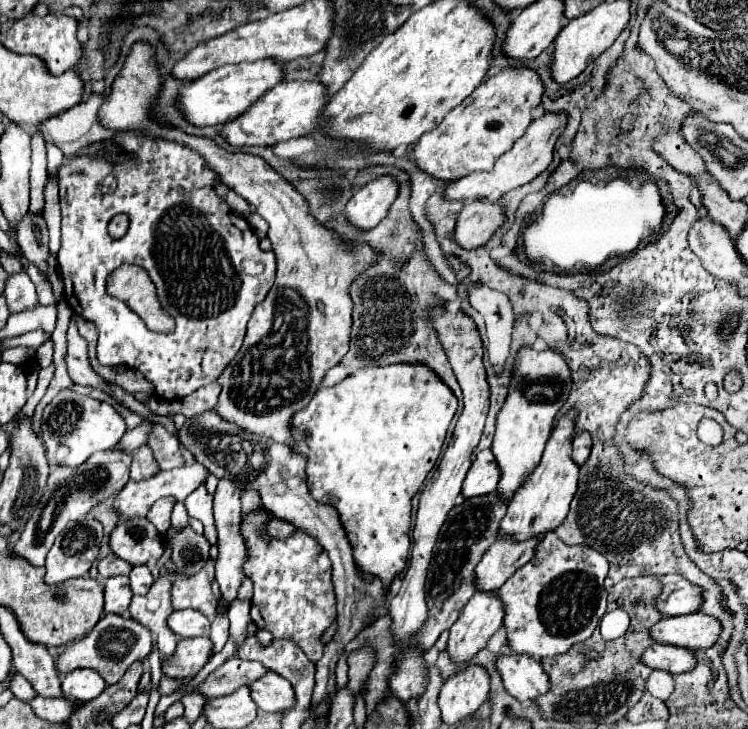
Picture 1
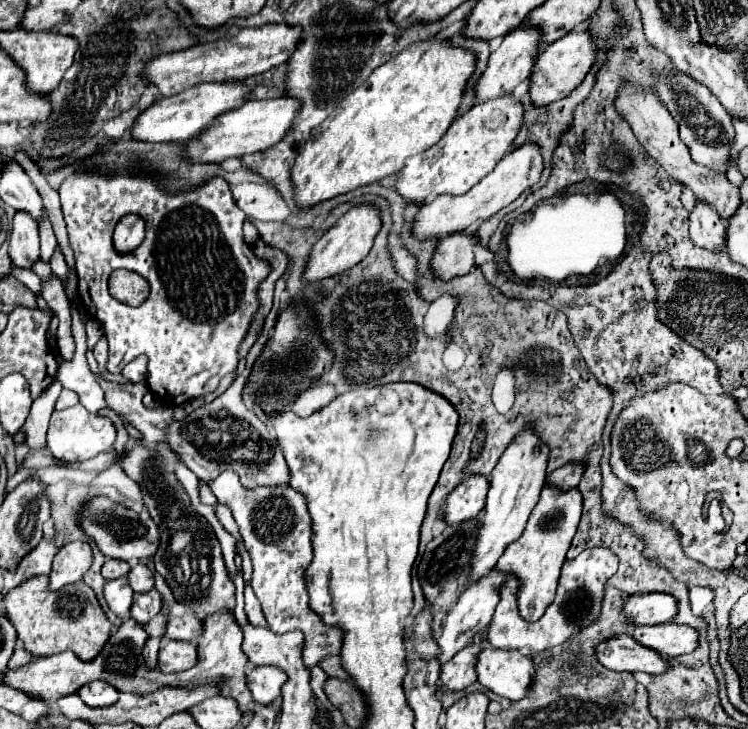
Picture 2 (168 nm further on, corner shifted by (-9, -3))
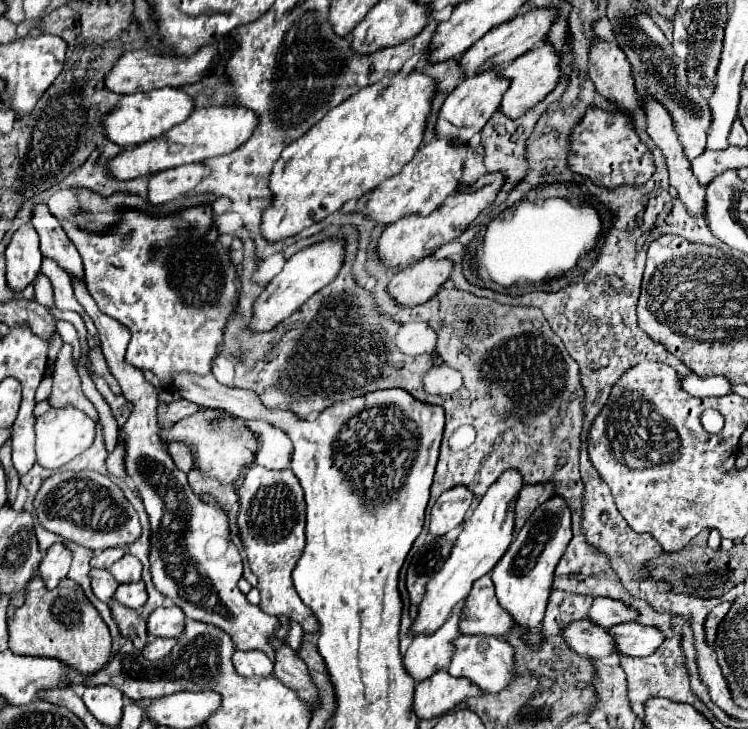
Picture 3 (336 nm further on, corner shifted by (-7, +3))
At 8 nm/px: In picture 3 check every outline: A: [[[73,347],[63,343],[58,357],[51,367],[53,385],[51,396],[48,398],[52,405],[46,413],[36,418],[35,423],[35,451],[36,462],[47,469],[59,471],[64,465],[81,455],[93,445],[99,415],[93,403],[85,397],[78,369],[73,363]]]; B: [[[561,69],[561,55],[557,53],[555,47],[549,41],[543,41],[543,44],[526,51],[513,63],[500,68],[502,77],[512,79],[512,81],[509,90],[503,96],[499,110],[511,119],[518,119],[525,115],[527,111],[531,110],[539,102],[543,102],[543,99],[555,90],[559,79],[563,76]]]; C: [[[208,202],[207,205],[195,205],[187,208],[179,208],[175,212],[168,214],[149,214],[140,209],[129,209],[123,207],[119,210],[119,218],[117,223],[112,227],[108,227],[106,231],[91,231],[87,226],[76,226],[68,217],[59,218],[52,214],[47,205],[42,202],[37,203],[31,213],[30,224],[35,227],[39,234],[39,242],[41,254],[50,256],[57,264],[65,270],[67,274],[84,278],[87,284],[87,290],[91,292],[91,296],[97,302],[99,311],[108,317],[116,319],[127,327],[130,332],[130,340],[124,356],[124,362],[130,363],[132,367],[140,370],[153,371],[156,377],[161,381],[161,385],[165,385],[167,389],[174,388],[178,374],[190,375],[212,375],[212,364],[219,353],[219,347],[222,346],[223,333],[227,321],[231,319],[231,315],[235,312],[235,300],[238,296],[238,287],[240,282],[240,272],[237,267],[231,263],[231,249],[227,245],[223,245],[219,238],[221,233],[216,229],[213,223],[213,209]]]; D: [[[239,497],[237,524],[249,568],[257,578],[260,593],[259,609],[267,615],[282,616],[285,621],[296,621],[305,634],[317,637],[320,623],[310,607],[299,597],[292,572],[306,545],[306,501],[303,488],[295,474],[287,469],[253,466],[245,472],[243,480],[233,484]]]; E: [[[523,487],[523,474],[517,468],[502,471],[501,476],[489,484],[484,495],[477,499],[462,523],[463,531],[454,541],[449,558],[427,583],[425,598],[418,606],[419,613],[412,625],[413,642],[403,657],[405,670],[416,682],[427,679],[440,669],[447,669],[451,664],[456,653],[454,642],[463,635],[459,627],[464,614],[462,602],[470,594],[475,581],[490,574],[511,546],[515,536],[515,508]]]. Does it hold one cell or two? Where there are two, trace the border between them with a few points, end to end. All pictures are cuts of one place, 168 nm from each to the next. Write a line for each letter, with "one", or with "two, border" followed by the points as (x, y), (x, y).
A: two, border (52, 407), (62, 406), (67, 403), (72, 404), (79, 407), (95, 422)
B: one
C: two, border (60, 220), (60, 226), (80, 256), (84, 277)
D: one
E: two, border (461, 604), (459, 603), (435, 629), (419, 632), (414, 635)

